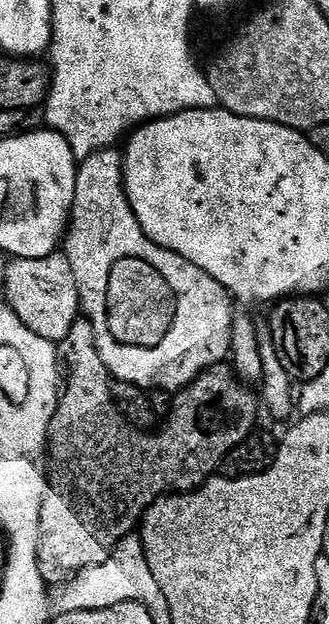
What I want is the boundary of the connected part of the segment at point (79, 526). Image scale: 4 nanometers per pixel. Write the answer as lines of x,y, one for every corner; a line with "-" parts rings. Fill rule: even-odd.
81,316
75,324
71,324
71,332
59,343
59,362
63,367
63,389
60,391
57,400
57,411
51,420
49,429
49,440
47,443
47,473
49,475
49,490
45,494
45,504
41,513
41,543
37,559
41,562
41,571
45,577
46,583
53,582
64,583
72,579
83,570
89,570
93,566
101,566
112,555
117,545
123,539
130,537
140,527
141,520
145,513
160,500
166,496
175,494
187,494
191,490
196,490
198,486
205,485
210,478
218,473
219,467
224,463
225,458
243,440
247,440
258,429
257,426
257,406
259,410
259,398
256,393
253,394
248,385
235,373
232,365
218,364
204,370
190,386
176,391
173,407
169,410
169,419
156,432
146,432
137,429
127,421
119,412
119,408
113,402
113,391
111,389
111,375
107,364
103,364
103,356
99,356
99,348
95,340
95,328
90,319

